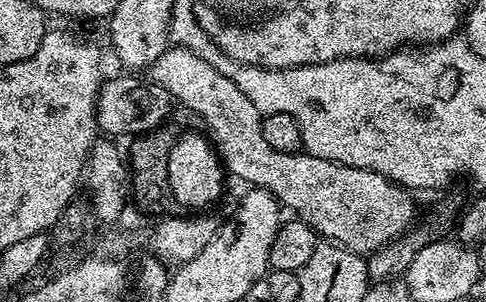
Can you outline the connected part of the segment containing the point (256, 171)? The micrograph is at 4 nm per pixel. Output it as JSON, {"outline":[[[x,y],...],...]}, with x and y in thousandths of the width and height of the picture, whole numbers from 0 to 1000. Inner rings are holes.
{"outline":[[[346,152],[331,192],[311,212],[307,248],[309,275],[329,278],[342,305],[352,308],[354,334],[368,341],[370,331],[389,368],[403,371],[426,407],[430,460],[461,560],[473,579],[477,570],[488,593],[502,596],[508,616],[541,623],[547,636],[562,639],[588,699],[593,689],[599,709],[632,738],[667,798],[698,808],[704,821],[753,854],[765,834],[786,834],[798,808],[811,808],[848,765],[854,662],[840,626],[798,596],[765,556],[722,556],[714,543],[695,543],[691,530],[638,517],[621,497],[605,510],[578,510],[578,497],[562,497],[562,483],[545,470],[545,444],[537,444],[541,384],[529,351],[521,351],[521,338],[504,325],[504,308],[492,295],[488,272],[463,258],[455,232],[430,219],[430,205],[397,179],[397,166]]]}

